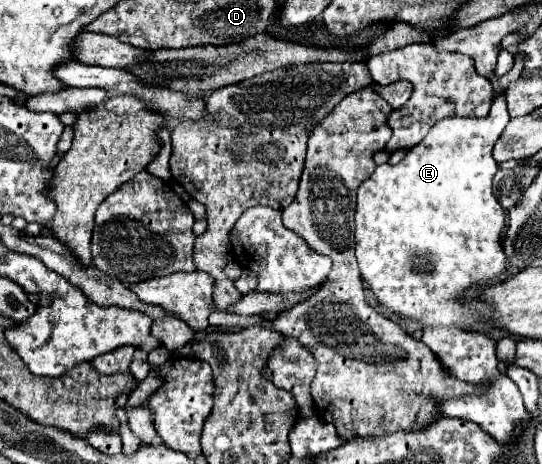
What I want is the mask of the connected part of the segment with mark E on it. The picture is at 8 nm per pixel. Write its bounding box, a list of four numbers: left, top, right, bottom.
[354,92,510,326]

